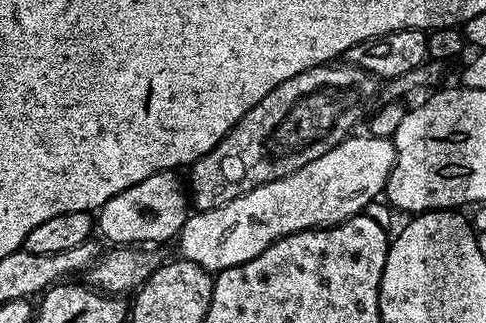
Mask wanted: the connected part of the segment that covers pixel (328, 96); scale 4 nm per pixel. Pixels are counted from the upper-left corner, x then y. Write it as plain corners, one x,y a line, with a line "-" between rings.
326,63
313,69
303,71
272,89
209,153
205,153
197,161
192,162
188,170
187,189
191,194
191,205
194,210
214,209
226,205
231,199
259,187
263,183
271,183
275,179
283,179
299,167
311,163
311,159
319,159
331,147
344,141
354,132
357,120
366,116
368,107
378,94
379,81
372,73
363,71
358,65
348,63

